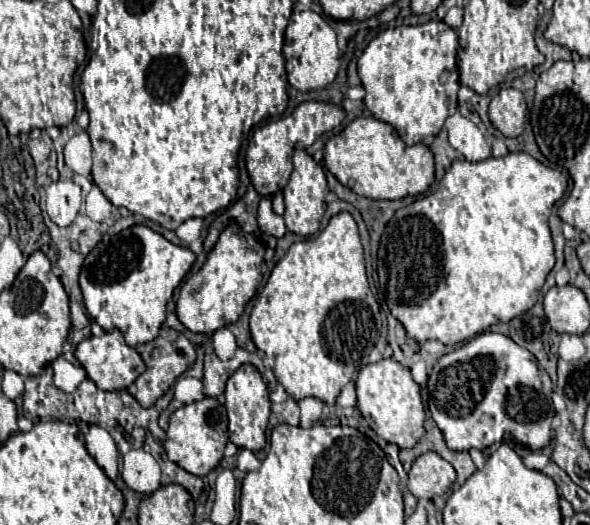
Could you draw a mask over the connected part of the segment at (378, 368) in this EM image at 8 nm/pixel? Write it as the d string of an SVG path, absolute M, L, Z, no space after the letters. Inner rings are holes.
M382 359L362 367L358 373L356 391L362 417L384 441L408 449L414 447L416 441L424 435L424 405L420 399L420 387L412 379L410 369L400 365L396 359Z

